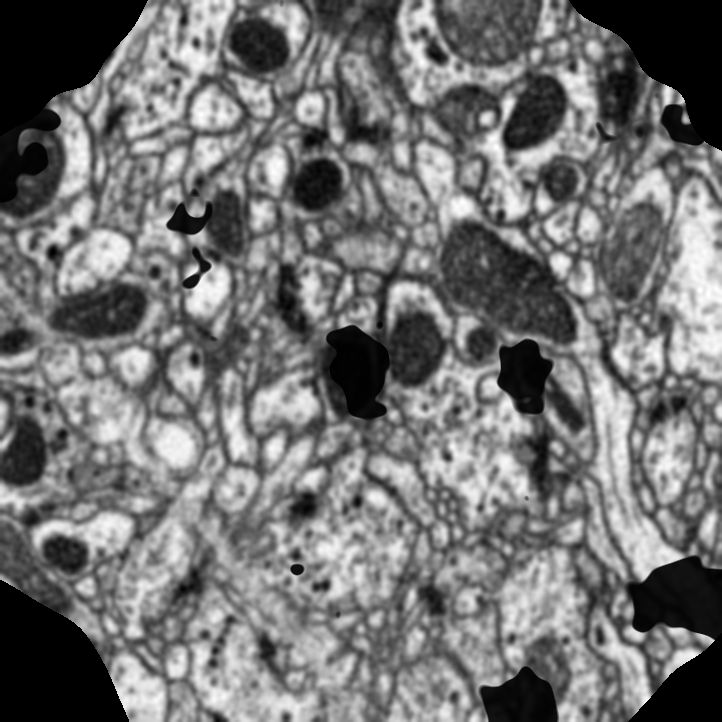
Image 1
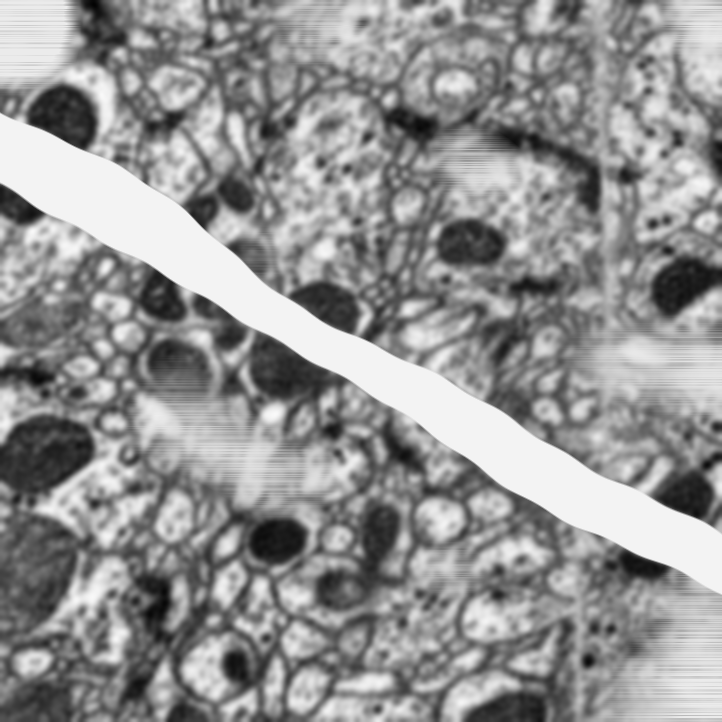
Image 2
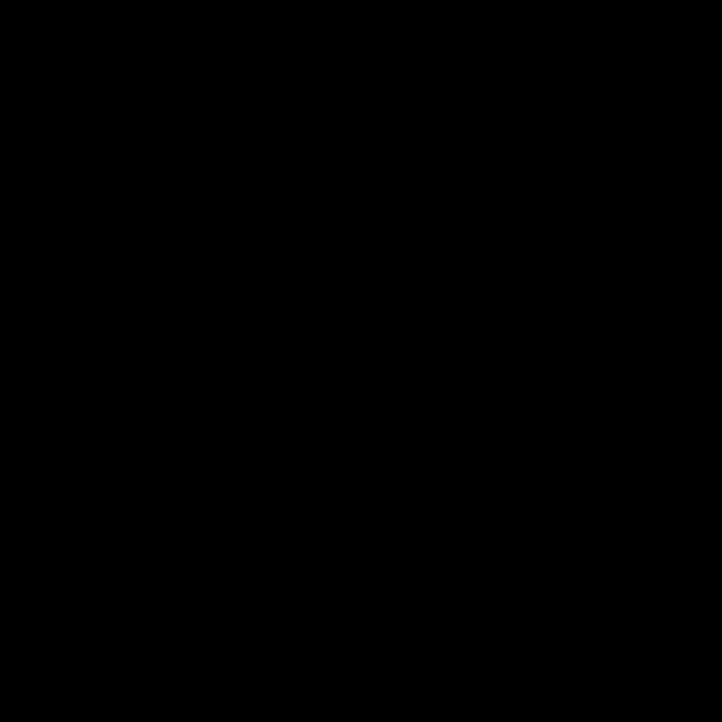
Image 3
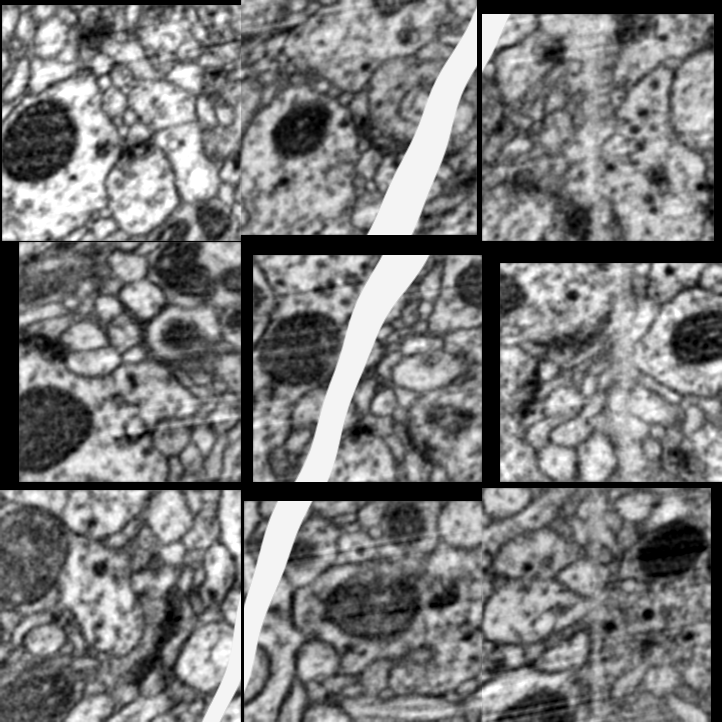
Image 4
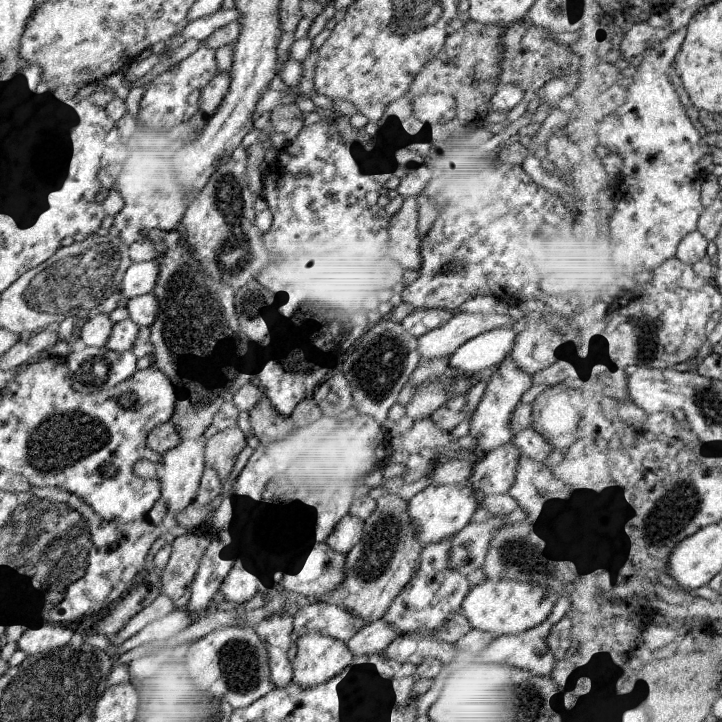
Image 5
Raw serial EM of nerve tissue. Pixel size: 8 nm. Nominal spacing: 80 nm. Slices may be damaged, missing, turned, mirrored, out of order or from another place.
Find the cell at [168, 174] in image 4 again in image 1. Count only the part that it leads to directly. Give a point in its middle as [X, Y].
[638, 357]

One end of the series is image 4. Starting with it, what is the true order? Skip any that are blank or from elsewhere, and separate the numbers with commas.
4, 2, 5, 1

